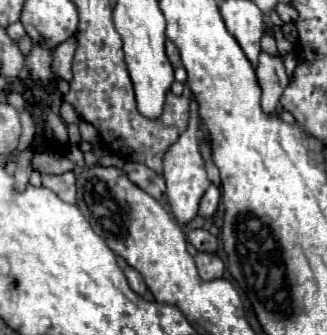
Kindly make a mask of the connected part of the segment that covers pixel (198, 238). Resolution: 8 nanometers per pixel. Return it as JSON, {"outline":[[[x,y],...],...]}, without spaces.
{"outline":[[[191,229],[187,231],[187,239],[189,243],[195,245],[197,251],[207,251],[207,253],[215,253],[217,251],[217,237],[213,237],[207,229]]]}

